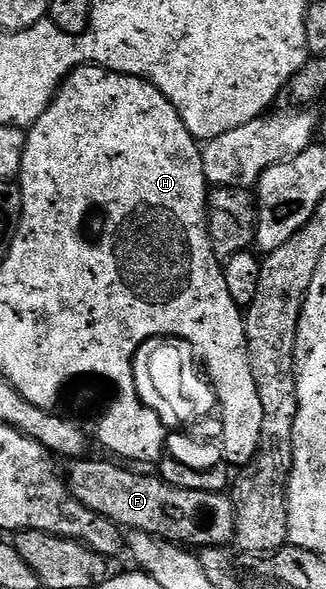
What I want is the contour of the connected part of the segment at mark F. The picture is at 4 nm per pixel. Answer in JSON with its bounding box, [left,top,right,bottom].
[66,457,236,549]

